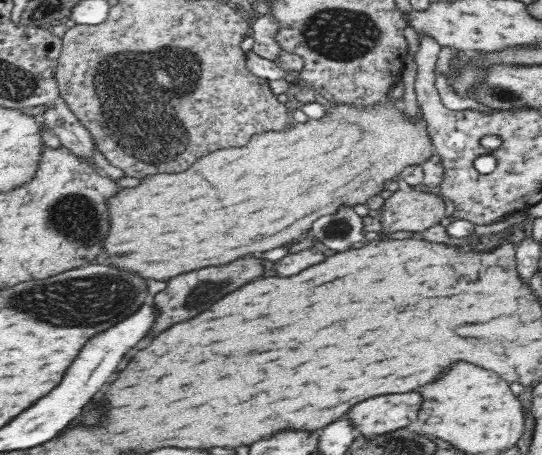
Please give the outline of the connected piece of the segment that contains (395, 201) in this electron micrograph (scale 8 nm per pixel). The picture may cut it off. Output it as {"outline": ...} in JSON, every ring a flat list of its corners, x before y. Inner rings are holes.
{"outline":[[403,187,397,190,379,206,382,214,378,216,382,229,386,232,394,231,424,231,436,223,428,223,430,219,438,219,438,223,444,217,444,199,442,196,431,192,421,192,419,188]]}

